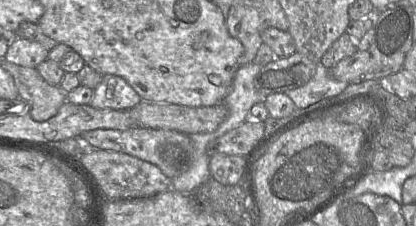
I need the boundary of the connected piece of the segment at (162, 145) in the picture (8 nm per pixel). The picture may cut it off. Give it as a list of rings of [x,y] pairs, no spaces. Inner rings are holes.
[[[135,127],[127,130],[95,129],[82,133],[81,138],[94,148],[135,156],[156,165],[172,179],[185,172],[192,163],[192,143],[189,135],[171,129]]]

